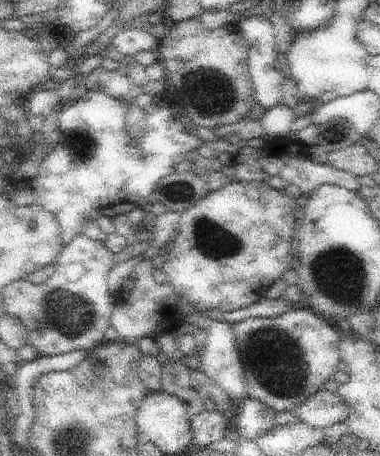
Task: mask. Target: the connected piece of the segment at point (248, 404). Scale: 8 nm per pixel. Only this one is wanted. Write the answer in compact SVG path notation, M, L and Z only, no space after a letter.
M248 396L240 404L237 414L232 415L231 427L235 428L238 438L257 440L277 425L275 415L274 409Z

